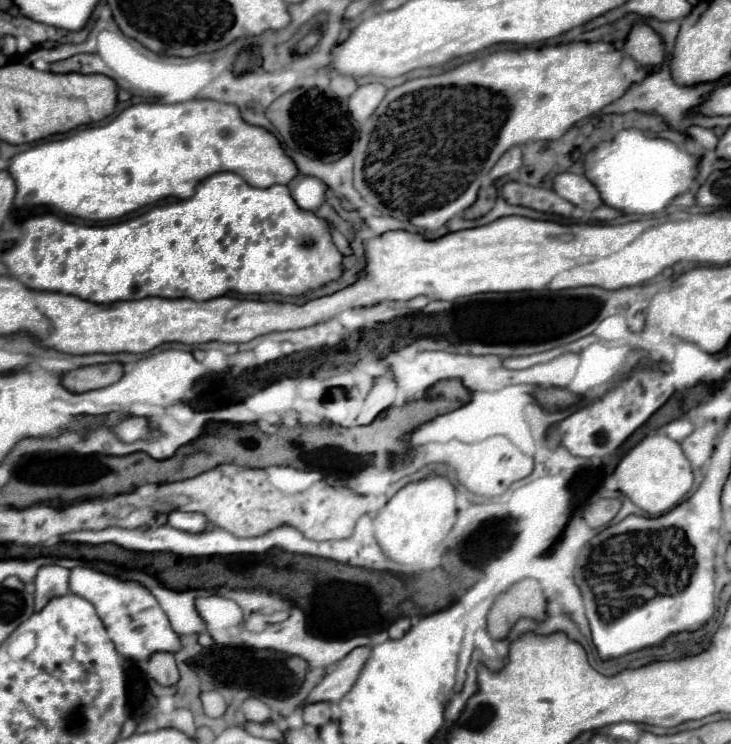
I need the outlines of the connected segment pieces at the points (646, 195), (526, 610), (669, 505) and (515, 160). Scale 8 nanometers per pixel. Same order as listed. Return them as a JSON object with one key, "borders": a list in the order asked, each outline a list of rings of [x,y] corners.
{"borders":[[[[630,128],[630,130],[618,132],[612,140],[606,140],[594,146],[586,154],[584,170],[586,170],[586,178],[598,188],[600,198],[606,206],[616,208],[622,214],[660,214],[670,206],[670,202],[676,196],[688,192],[688,188],[694,184],[698,162],[700,162],[698,156],[690,154],[688,150],[682,150],[674,142],[666,138],[650,138],[642,130]]],[[[528,578],[514,584],[508,592],[496,598],[488,612],[488,634],[494,640],[504,640],[520,618],[542,622],[546,618],[546,602],[542,586],[536,580]]],[[[662,432],[650,434],[640,444],[636,444],[616,466],[614,480],[618,482],[618,490],[650,516],[662,516],[672,510],[684,500],[694,484],[692,466],[684,456],[682,446]]],[[[514,146],[514,148],[510,148],[500,160],[498,160],[498,164],[492,168],[492,172],[490,172],[490,178],[492,180],[500,180],[500,178],[504,178],[506,174],[510,174],[510,172],[516,172],[516,170],[520,170],[520,166],[522,166],[522,150],[518,148],[518,146]]]]}

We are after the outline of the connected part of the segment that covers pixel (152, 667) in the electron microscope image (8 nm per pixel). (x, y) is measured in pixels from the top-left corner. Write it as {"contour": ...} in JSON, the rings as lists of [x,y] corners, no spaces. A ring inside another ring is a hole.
{"contour":[[[158,652],[158,654],[154,654],[154,656],[148,660],[146,670],[148,670],[150,678],[154,678],[160,686],[174,686],[174,684],[180,680],[176,660],[174,660],[174,656],[168,654],[168,652]]]}

